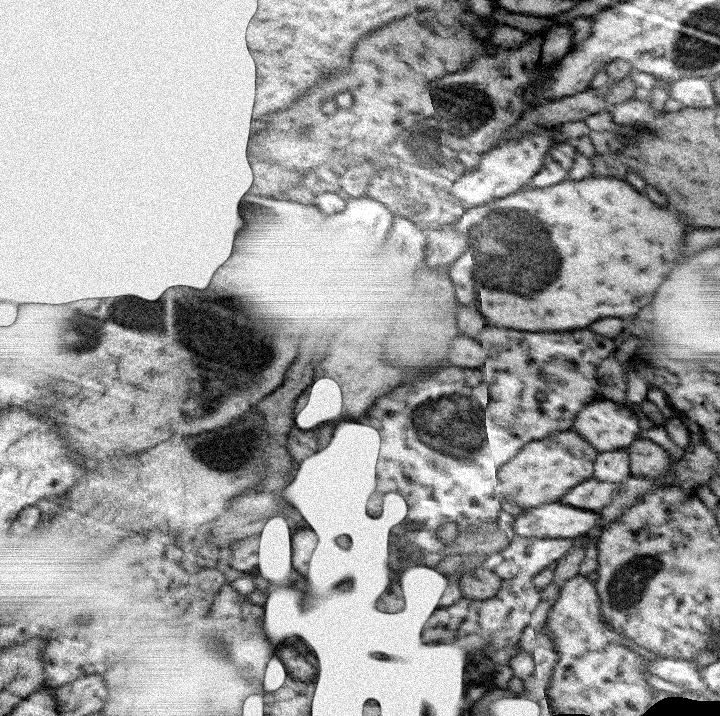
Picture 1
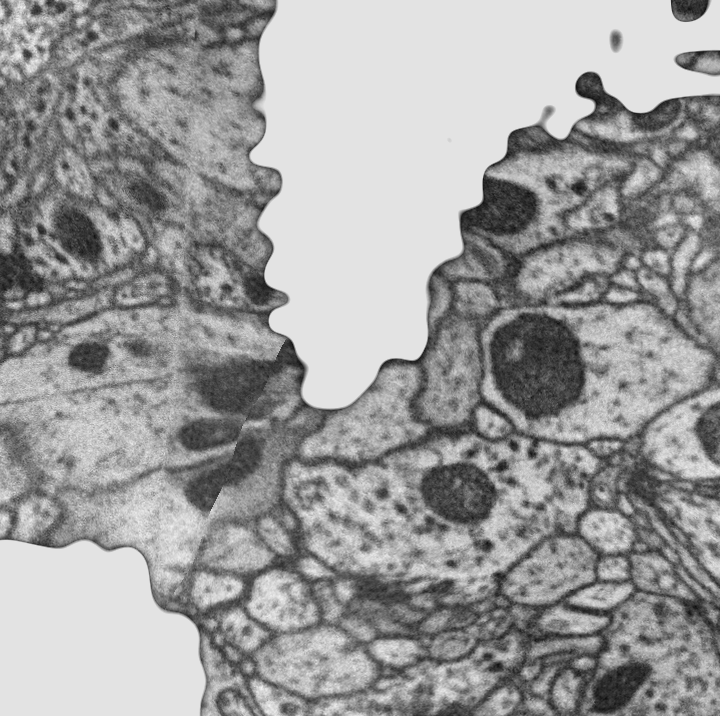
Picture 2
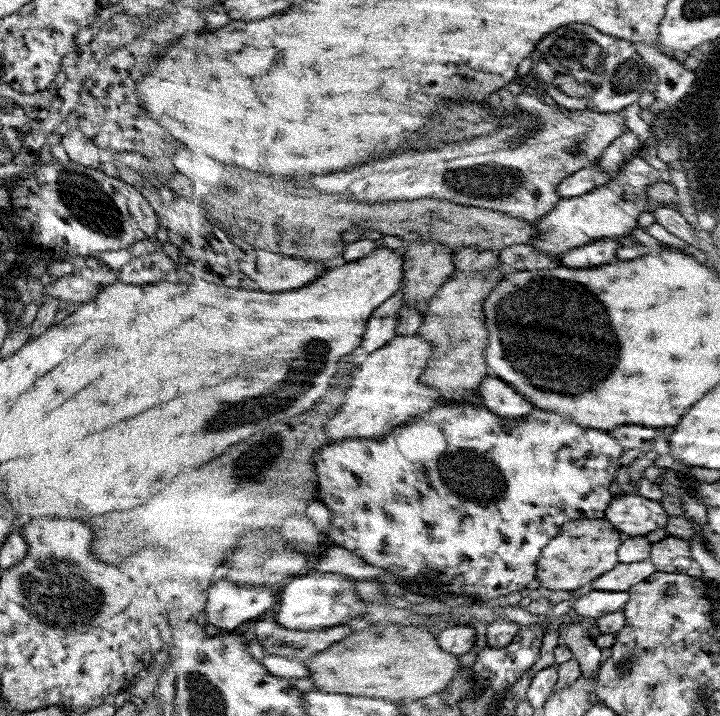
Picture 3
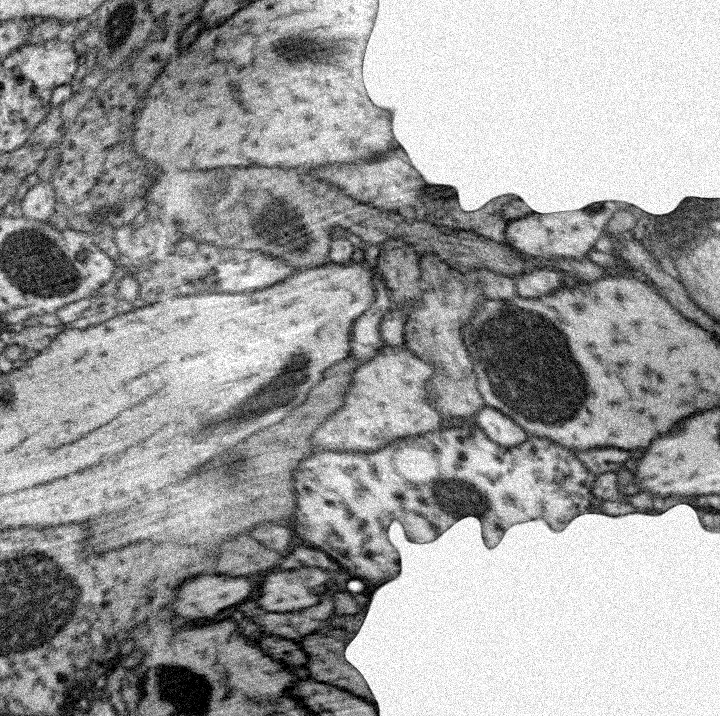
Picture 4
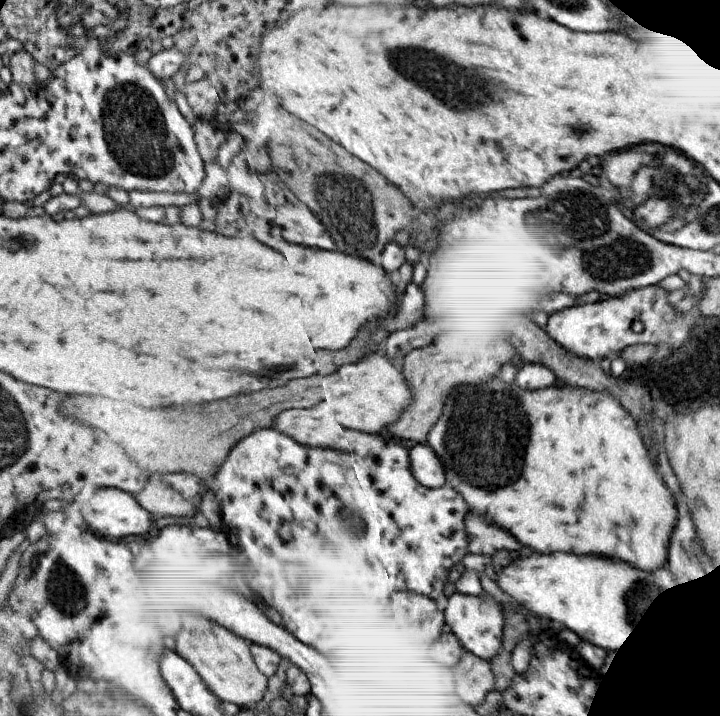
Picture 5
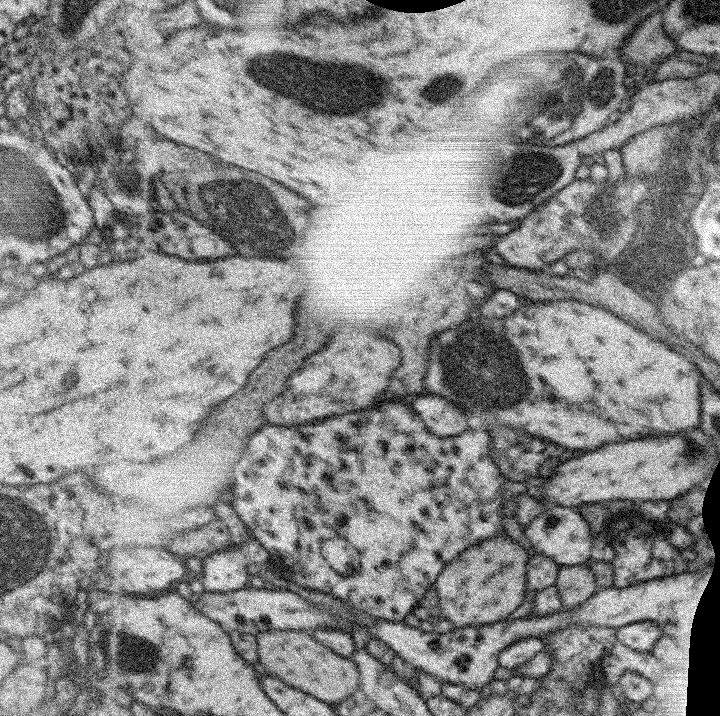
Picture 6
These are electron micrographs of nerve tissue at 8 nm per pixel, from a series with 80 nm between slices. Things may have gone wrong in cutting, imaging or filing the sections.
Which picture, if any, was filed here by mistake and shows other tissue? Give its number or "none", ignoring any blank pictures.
none

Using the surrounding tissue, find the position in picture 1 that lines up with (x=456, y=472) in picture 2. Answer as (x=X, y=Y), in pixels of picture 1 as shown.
(x=441, y=404)

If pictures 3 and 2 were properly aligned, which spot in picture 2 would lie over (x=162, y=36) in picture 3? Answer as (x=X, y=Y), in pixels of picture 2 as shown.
(x=162, y=41)

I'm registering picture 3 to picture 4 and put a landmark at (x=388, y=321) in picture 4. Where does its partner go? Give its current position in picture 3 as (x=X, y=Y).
(x=407, y=305)

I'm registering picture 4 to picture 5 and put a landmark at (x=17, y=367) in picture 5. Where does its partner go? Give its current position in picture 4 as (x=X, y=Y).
(x=48, y=517)

